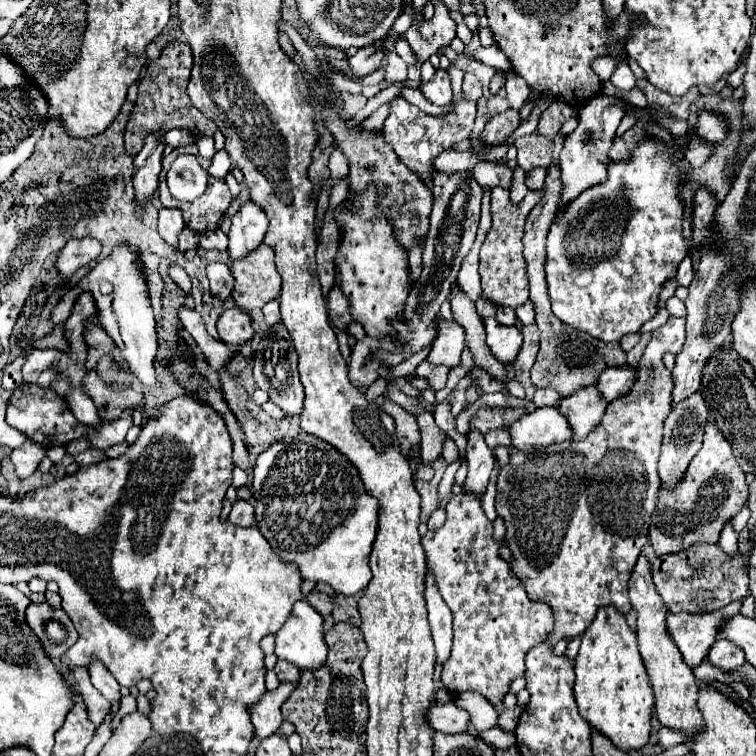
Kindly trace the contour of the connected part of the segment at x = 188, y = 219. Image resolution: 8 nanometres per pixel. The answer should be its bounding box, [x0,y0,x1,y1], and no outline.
[159,163,233,233]

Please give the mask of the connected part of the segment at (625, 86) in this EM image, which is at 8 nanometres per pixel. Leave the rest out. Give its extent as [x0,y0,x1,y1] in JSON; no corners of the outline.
[609,61,635,91]

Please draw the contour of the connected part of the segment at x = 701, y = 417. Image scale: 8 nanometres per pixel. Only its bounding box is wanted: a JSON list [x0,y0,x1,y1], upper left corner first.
[659,391,707,487]

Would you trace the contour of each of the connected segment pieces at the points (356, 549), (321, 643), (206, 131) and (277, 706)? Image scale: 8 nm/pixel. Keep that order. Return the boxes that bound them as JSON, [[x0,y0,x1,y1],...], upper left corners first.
[[253,433,379,595],[275,601,327,669],[125,45,217,155],[251,683,295,739]]

